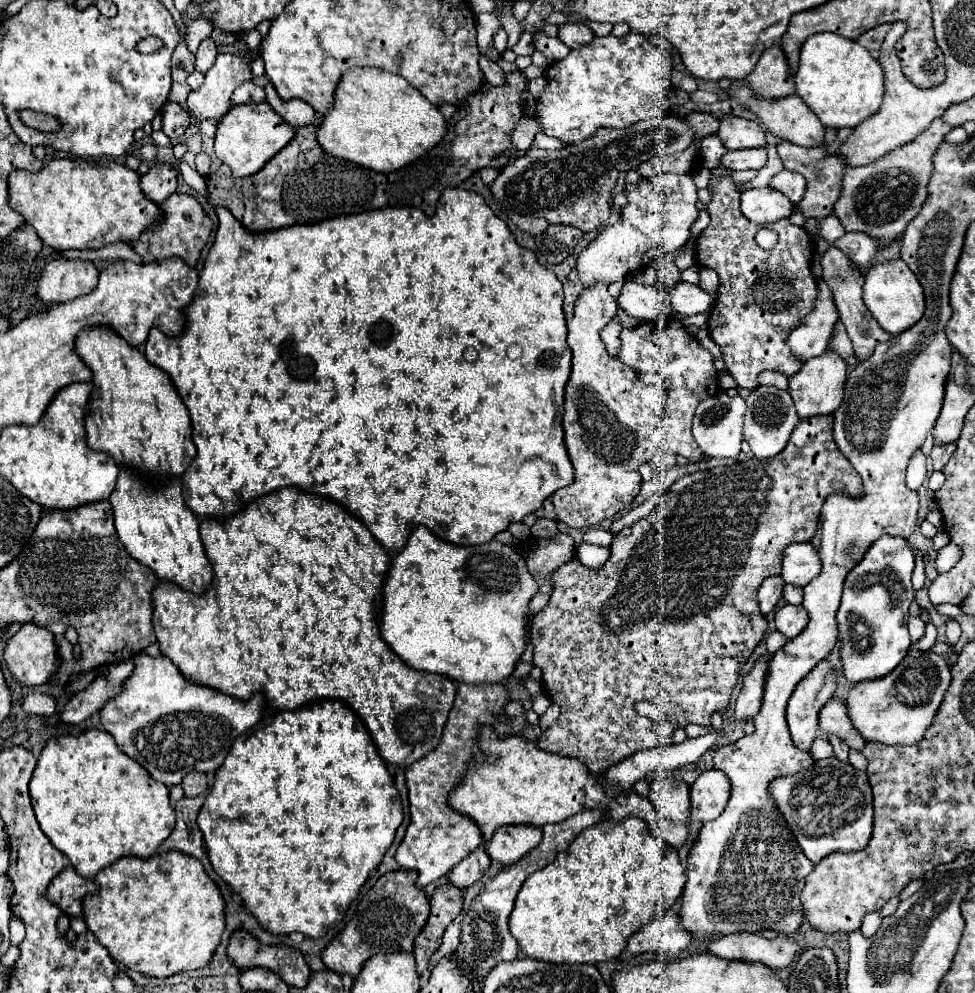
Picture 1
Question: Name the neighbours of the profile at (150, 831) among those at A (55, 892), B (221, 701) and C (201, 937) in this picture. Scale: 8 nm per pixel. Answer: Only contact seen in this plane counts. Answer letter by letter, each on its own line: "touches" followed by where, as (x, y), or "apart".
A: touches (79, 874)
B: touches (134, 759)
C: touches (122, 857)

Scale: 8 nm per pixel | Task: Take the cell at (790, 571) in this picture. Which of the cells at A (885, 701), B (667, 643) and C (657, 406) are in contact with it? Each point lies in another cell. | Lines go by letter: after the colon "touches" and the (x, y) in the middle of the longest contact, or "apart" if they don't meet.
A: apart
B: touches (785, 548)
C: apart

